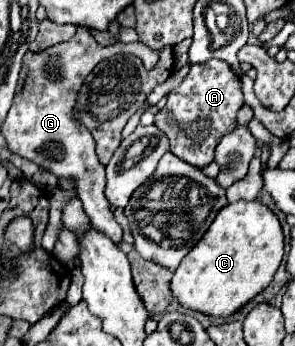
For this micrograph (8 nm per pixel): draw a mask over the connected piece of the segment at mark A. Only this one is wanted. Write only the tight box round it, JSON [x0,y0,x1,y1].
[154,61,244,169]

